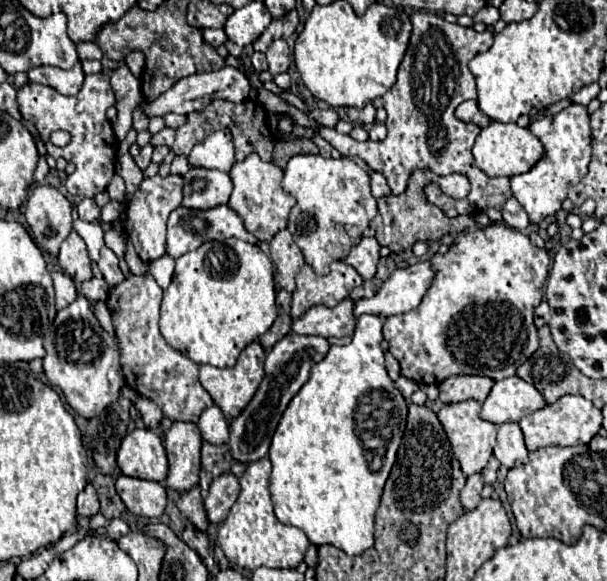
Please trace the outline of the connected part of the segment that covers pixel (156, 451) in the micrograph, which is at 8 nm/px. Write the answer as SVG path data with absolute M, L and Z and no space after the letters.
M153 430L129 432L117 452L117 464L125 476L163 482L167 478L167 456L163 440Z

